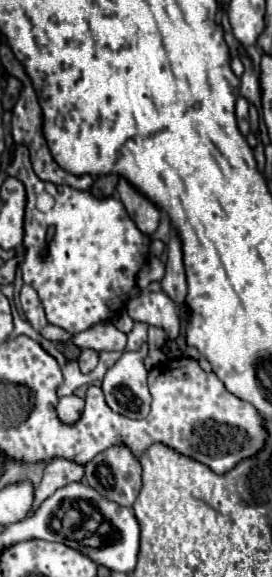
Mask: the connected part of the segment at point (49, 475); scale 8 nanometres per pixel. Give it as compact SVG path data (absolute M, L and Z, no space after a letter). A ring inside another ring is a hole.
M54 459L52 463L48 463L44 469L42 485L36 489L36 495L34 495L34 507L27 517L30 517L56 489L66 487L68 483L82 481L82 475L84 475L84 467L76 463L68 463L66 459Z

